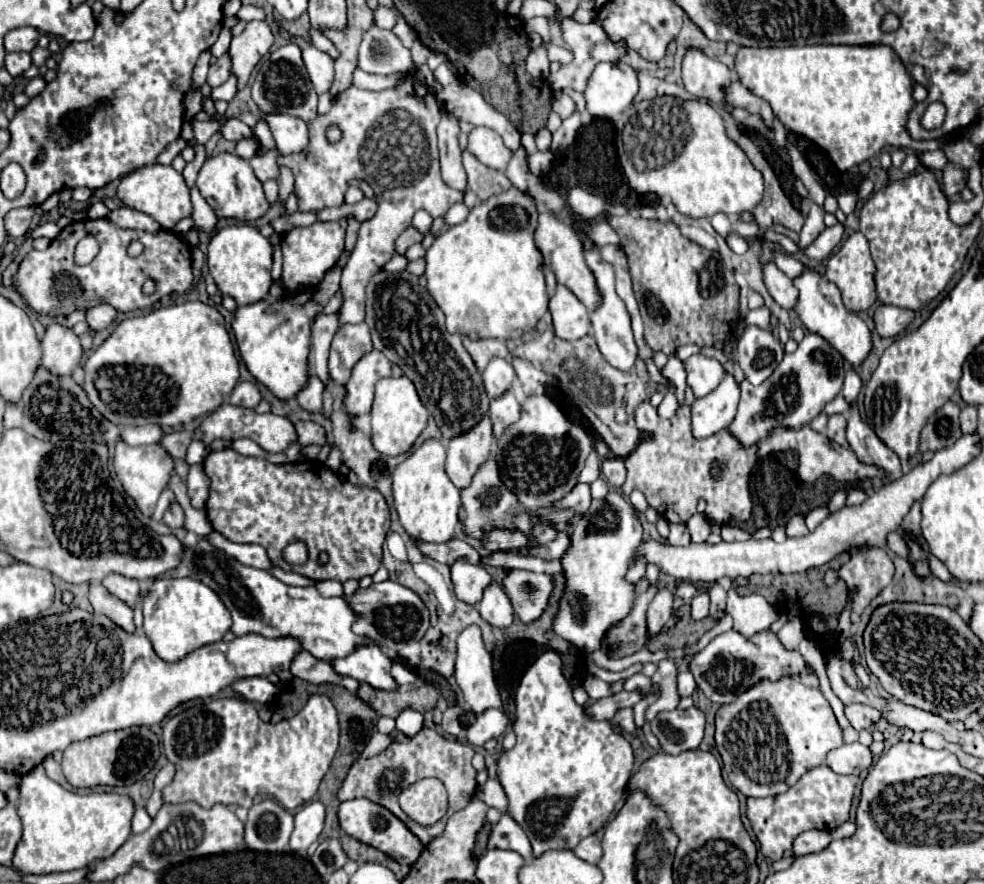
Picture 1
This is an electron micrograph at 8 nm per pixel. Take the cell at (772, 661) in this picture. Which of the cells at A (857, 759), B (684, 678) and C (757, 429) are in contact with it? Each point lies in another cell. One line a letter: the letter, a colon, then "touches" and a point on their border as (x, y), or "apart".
A: apart
B: touches (692, 673)
C: apart

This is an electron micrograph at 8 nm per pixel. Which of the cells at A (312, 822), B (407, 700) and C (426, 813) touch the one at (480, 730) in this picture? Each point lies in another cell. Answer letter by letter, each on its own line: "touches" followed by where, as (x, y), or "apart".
A: apart
B: apart
C: apart

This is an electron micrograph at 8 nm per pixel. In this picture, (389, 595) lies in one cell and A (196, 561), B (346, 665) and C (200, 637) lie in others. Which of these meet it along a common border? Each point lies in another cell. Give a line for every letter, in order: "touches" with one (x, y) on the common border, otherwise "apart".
A: touches (354, 620)
B: touches (380, 647)
C: apart

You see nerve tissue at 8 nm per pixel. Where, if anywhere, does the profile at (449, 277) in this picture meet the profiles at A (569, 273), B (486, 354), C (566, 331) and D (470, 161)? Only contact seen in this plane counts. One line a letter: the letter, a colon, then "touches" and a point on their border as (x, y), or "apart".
A: touches (540, 250)
B: touches (482, 337)
C: touches (549, 300)
D: touches (496, 194)

